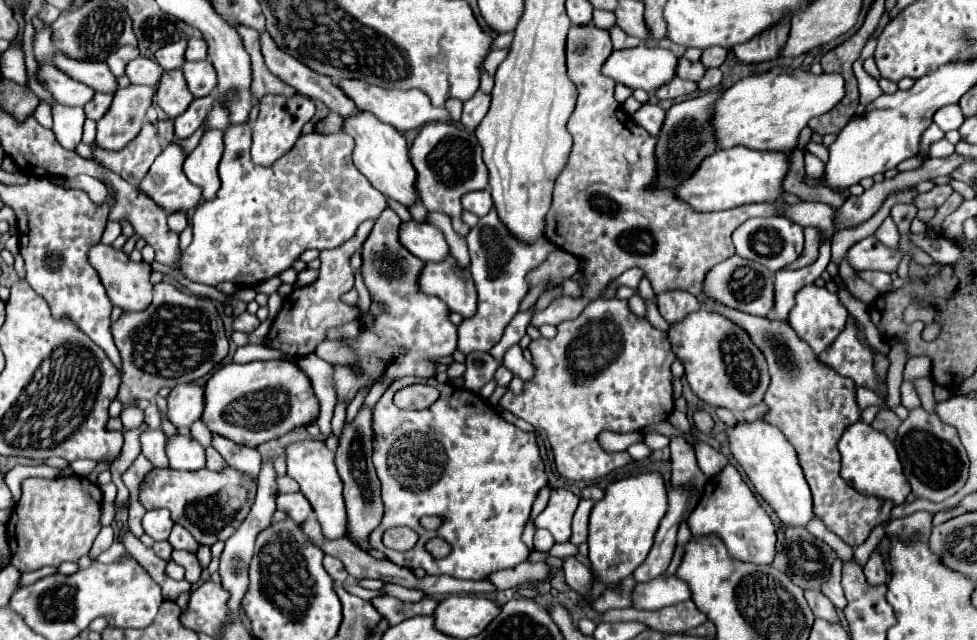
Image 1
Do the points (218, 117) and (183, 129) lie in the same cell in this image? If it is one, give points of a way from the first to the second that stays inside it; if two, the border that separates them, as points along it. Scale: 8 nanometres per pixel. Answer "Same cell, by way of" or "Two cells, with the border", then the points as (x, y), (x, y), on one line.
Two cells, with the border (203, 127), (205, 119), (207, 118), (209, 111), (212, 109), (212, 104), (214, 103), (214, 100), (216, 98)

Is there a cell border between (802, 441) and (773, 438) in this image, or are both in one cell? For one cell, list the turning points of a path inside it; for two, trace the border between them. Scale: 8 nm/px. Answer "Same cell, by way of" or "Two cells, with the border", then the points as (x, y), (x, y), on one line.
Two cells, with the border (761, 419), (765, 423), (777, 427), (785, 435), (787, 441), (795, 448), (799, 465), (802, 467), (805, 479), (812, 493), (813, 511), (816, 516)

